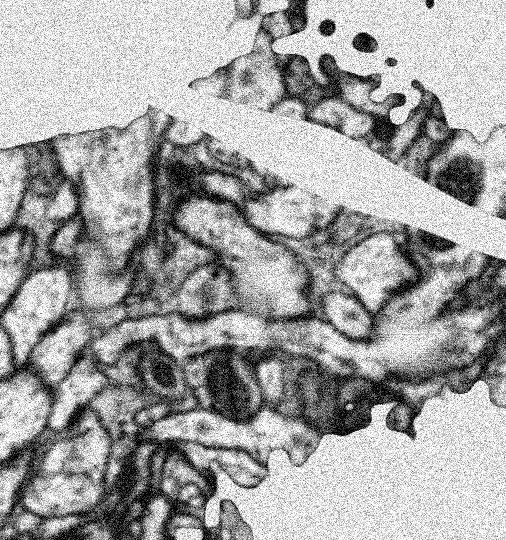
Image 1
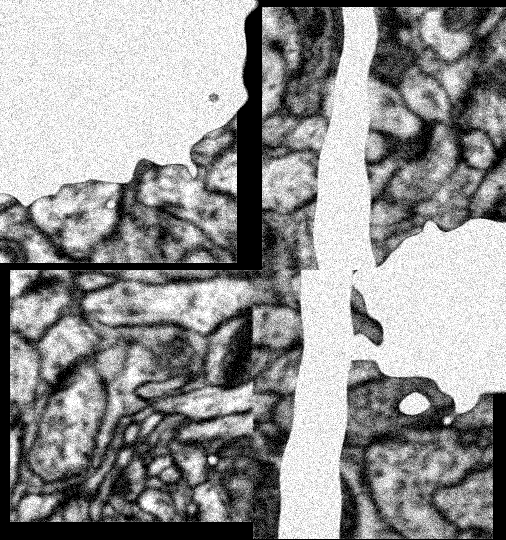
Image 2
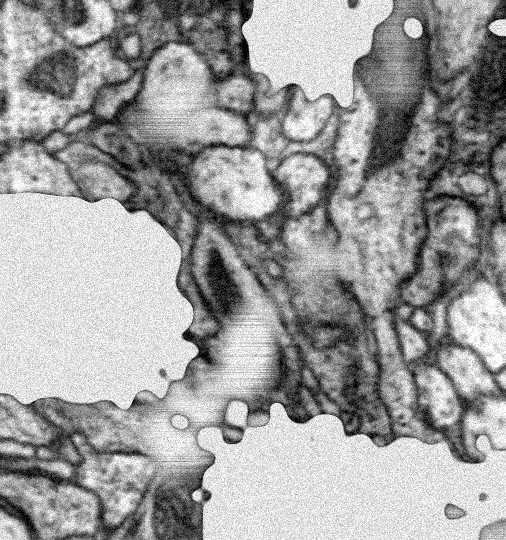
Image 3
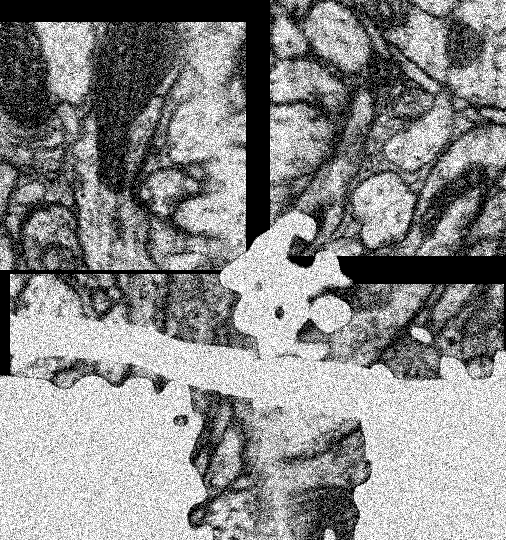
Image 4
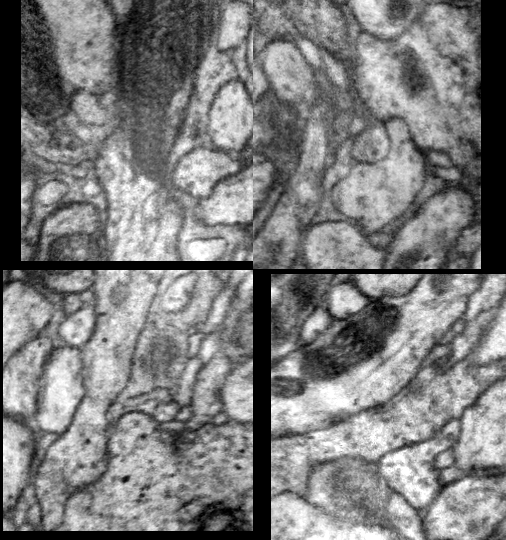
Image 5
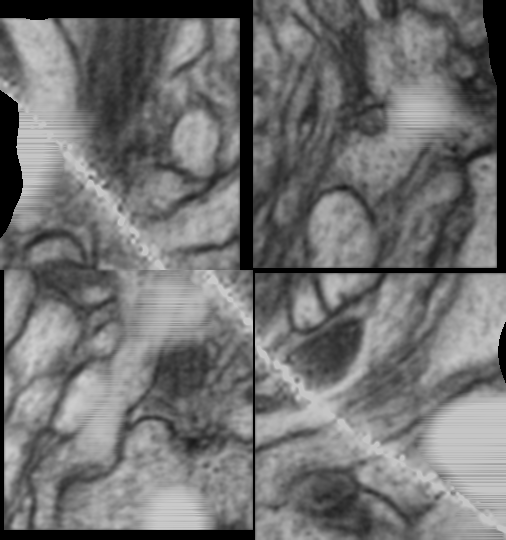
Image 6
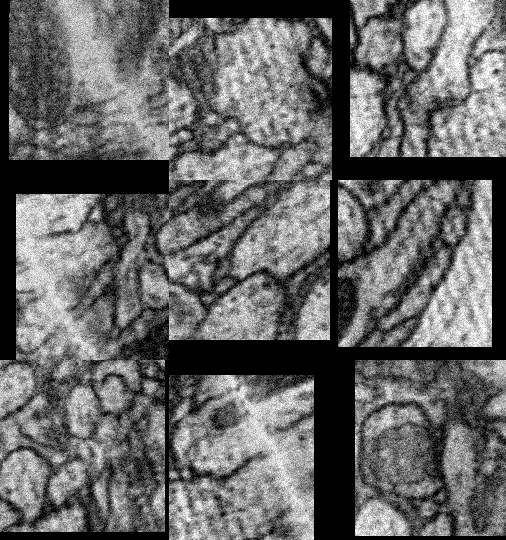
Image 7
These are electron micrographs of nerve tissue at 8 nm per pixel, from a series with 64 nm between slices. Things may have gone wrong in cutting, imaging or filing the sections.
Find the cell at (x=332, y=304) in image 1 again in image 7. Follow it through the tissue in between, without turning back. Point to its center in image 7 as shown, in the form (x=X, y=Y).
(x=154, y=286)

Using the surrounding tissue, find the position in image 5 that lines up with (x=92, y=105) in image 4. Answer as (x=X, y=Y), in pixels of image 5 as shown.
(x=111, y=85)

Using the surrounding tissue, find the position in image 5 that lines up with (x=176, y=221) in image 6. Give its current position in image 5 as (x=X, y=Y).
(x=210, y=198)

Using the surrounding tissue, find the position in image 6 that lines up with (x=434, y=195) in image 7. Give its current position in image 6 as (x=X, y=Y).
(x=431, y=201)

